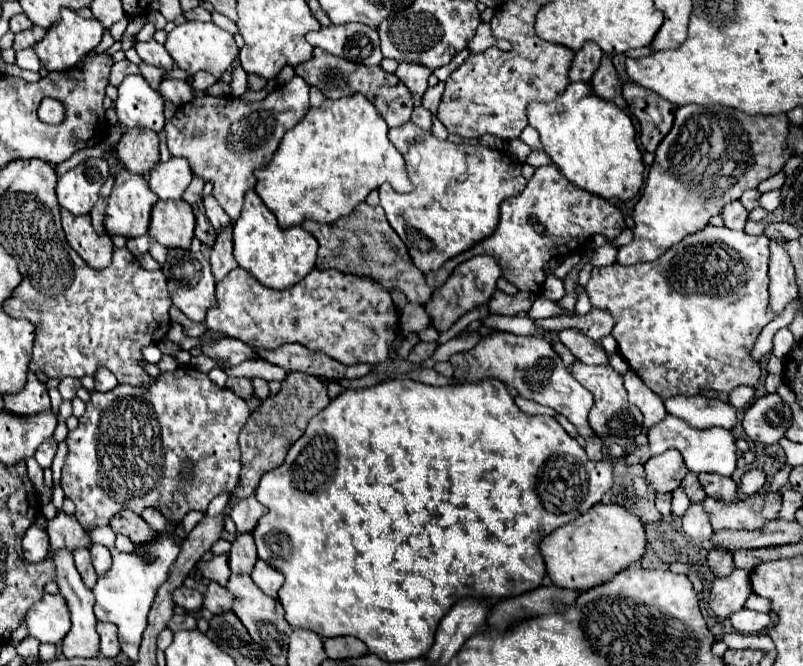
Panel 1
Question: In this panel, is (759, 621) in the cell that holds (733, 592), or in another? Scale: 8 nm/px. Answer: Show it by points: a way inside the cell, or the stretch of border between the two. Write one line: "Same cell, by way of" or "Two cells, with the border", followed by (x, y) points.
Two cells, with the border (728, 618), (731, 614), (734, 614), (735, 612), (738, 612), (739, 610), (742, 610), (745, 607)

